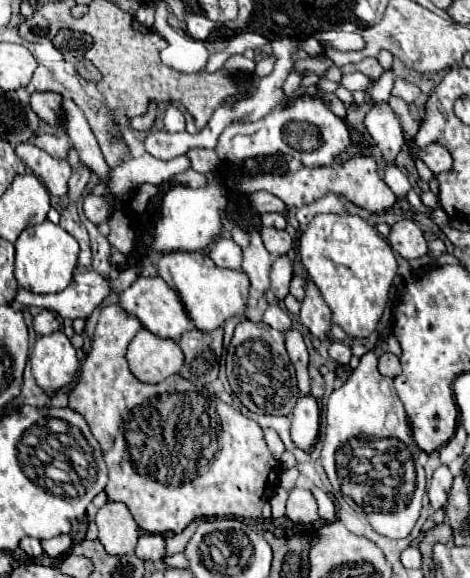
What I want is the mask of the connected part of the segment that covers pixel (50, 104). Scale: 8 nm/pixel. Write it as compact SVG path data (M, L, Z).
M33 92L29 96L29 104L33 108L33 112L49 122L51 126L57 126L59 124L59 106L61 106L61 96L55 94L55 92Z

